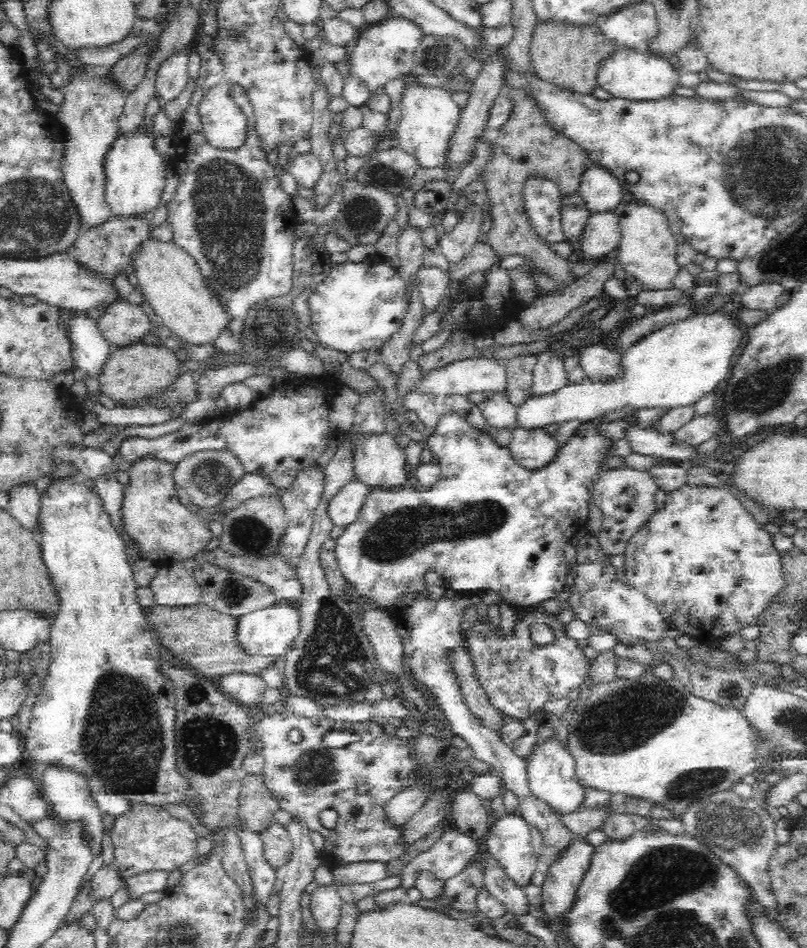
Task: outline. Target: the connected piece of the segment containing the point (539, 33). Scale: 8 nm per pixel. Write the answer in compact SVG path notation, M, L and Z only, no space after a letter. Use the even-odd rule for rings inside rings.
M560 25L536 26L530 55L536 69L537 78L546 84L581 95L592 95L598 87L598 72L604 60L614 56L620 47L606 38L600 27L578 29Z

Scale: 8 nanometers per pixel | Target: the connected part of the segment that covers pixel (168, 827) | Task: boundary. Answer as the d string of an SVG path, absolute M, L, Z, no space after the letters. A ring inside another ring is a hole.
M139 802L131 806L128 814L112 819L107 826L123 881L146 872L157 871L169 875L178 868L184 870L189 867L197 850L196 834L190 824L172 817L166 810L145 807Z

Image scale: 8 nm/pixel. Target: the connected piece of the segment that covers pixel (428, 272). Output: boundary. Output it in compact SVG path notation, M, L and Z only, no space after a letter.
M420 266L416 270L417 285L424 304L425 313L431 311L437 304L439 296L449 287L449 276L437 267Z

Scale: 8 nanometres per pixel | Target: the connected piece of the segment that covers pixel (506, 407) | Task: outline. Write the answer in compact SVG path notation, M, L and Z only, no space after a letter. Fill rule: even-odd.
M506 392L490 394L477 406L488 426L497 429L509 427L516 420L517 406L510 402Z

